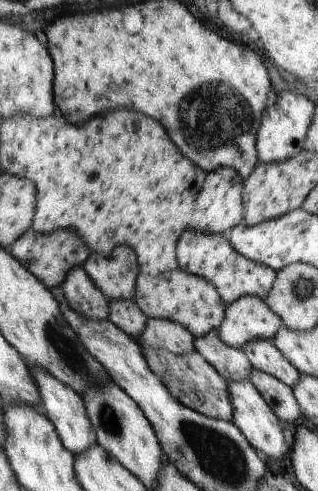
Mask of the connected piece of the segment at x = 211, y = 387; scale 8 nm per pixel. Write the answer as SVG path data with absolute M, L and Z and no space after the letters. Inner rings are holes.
M140 347L140 349L149 369L157 375L157 379L161 379L167 391L173 395L173 399L177 399L181 405L207 417L232 421L233 408L231 407L228 383L197 351L175 355L167 349L159 347L155 347L155 349Z

